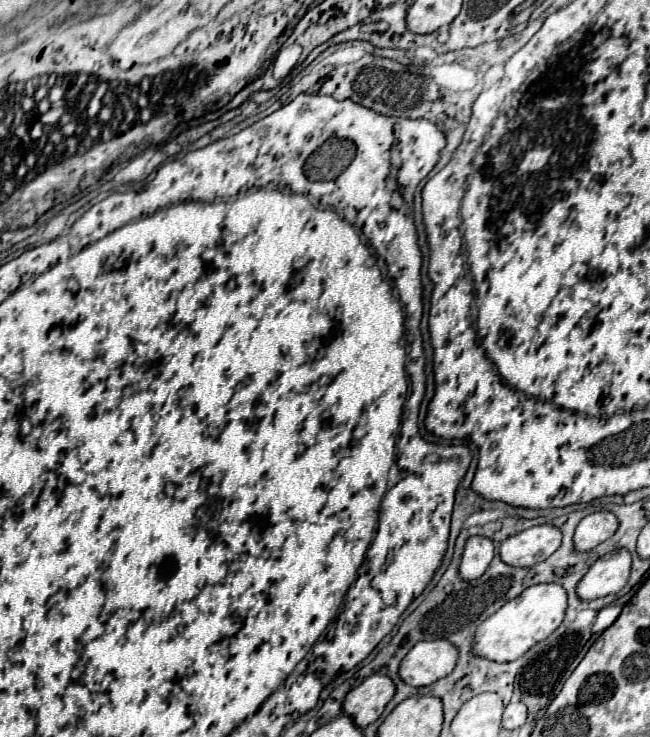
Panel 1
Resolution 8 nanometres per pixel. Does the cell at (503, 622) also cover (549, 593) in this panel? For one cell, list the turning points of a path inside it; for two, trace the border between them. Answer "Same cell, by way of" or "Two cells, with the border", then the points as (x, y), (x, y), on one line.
Same cell, by way of (527, 606)

